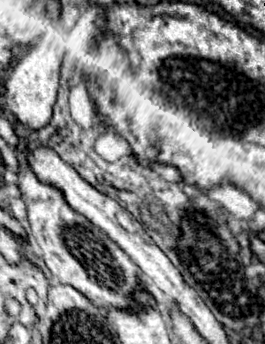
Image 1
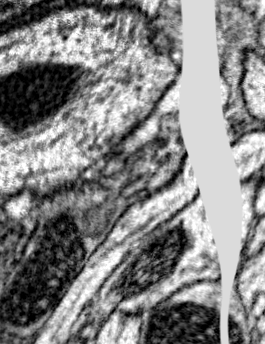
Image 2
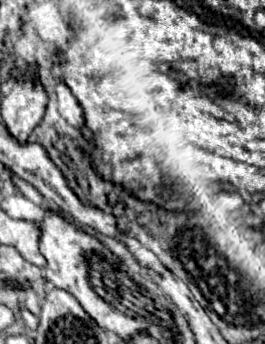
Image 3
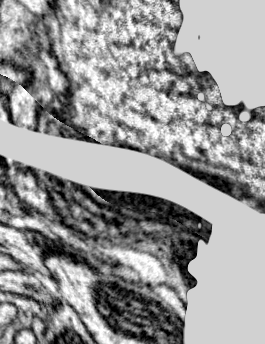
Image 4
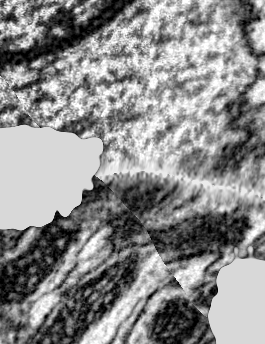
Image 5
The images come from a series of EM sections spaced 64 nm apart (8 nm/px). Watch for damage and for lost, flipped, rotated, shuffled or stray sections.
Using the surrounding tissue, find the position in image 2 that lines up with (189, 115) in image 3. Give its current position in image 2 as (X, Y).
(48, 123)

